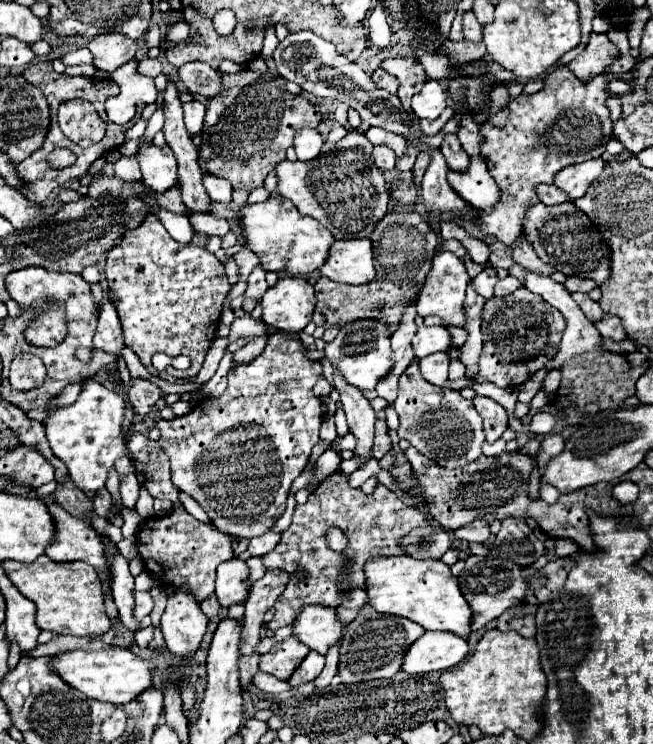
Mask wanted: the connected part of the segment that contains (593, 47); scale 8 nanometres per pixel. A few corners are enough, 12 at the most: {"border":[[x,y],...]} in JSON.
{"border":[[592,33],[588,47],[568,63],[580,79],[604,73],[618,49],[602,33]]}

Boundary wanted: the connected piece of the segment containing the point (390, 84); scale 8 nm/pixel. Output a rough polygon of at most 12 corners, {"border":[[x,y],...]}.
{"border":[[384,69],[372,75],[380,89],[396,93],[398,81]]}

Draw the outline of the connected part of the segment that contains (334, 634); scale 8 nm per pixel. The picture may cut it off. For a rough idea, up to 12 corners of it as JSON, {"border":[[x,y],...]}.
{"border":[[306,605],[292,635],[326,655],[340,639],[332,607]]}

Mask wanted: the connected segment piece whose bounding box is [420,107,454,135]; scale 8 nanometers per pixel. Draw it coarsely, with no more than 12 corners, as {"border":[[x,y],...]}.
{"border":[[446,107],[438,119],[420,121],[424,135],[436,135],[452,115]]}

